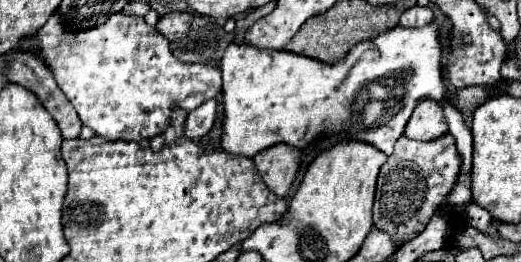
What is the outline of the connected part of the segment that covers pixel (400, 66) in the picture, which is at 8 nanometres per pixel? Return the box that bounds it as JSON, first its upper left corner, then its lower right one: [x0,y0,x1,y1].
[220,22,472,210]

